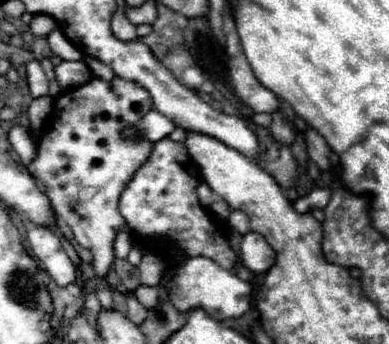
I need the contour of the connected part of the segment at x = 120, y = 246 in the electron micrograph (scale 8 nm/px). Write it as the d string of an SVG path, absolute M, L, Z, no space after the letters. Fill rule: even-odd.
M123 230L123 232L117 236L117 240L115 240L115 256L117 256L117 258L127 258L129 250L131 250L131 236L129 236L129 232Z

